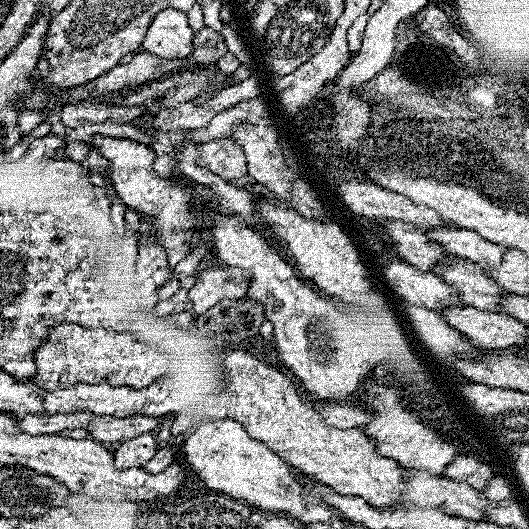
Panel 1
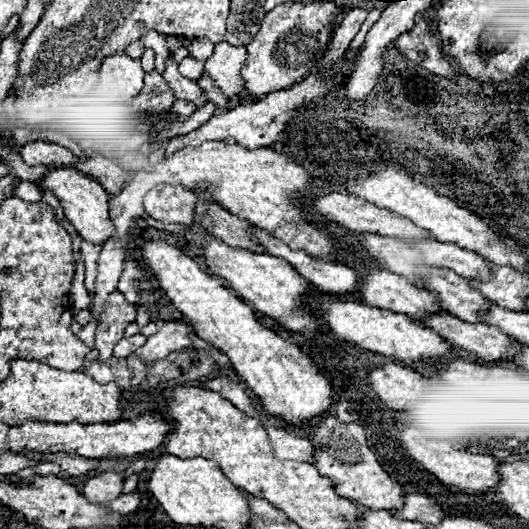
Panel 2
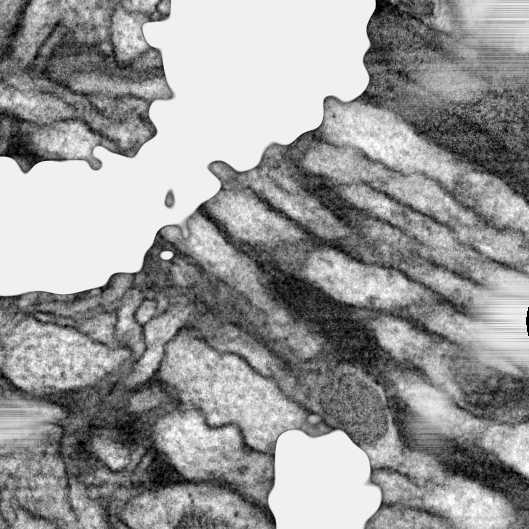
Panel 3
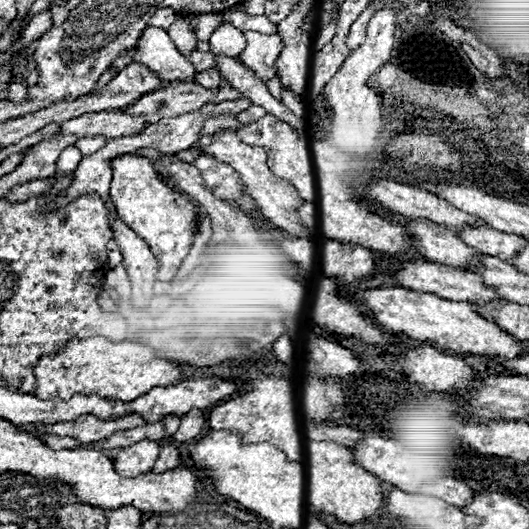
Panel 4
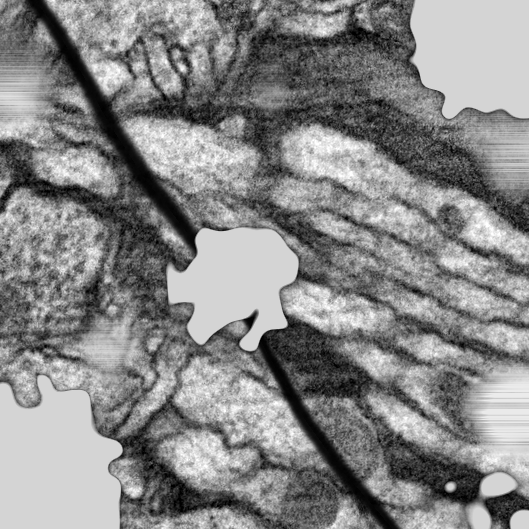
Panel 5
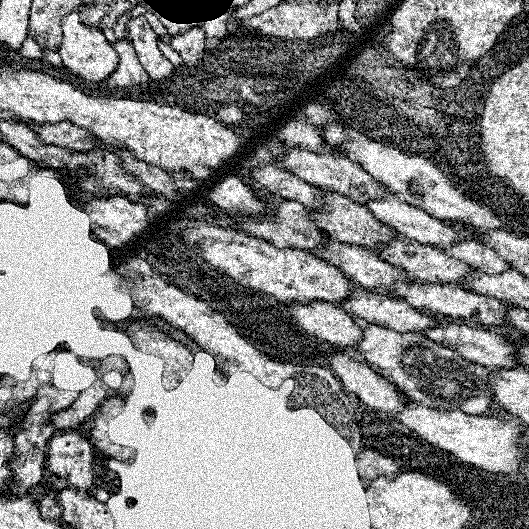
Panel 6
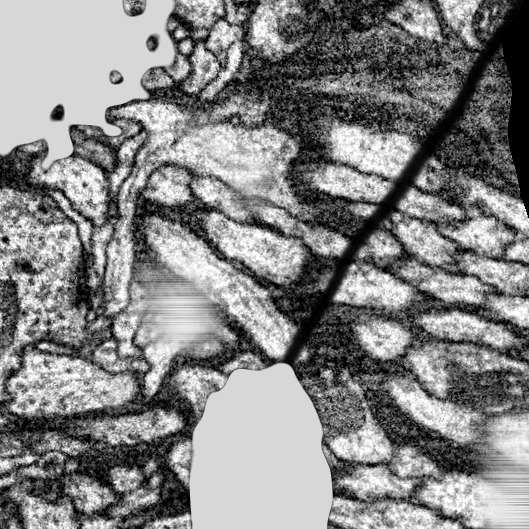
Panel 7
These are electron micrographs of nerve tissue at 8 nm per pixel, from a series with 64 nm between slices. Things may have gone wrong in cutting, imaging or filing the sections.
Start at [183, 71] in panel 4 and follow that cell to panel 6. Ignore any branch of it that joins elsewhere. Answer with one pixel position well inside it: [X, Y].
[86, 51]

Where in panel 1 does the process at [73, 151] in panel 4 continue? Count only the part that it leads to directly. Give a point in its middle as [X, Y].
[75, 151]

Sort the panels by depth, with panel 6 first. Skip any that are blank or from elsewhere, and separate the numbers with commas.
6, 5, 3, 7, 2, 1, 4

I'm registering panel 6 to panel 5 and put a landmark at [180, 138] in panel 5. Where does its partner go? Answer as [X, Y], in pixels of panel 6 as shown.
[178, 129]

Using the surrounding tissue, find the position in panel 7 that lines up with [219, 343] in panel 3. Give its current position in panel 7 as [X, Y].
[222, 362]

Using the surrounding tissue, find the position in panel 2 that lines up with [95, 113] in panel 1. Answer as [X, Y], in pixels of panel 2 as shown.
[56, 156]

